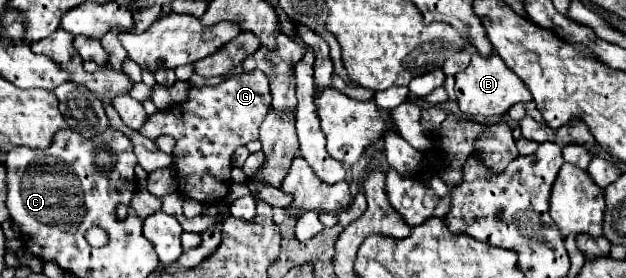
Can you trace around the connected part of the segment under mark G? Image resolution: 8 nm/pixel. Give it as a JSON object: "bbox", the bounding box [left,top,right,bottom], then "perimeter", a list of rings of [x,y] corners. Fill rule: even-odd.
{"bbox":[139,71,271,203],"perimeter":[[[261,71],[241,73],[241,75],[227,77],[227,81],[219,83],[217,87],[191,89],[187,103],[183,103],[179,109],[157,111],[147,119],[147,123],[139,129],[139,133],[147,139],[157,139],[161,135],[175,137],[177,145],[173,151],[173,167],[179,171],[179,193],[185,199],[195,199],[199,203],[219,203],[225,199],[231,185],[233,151],[239,145],[247,145],[249,141],[257,139],[259,125],[269,109],[271,109],[271,91],[269,91],[267,77]]]}

